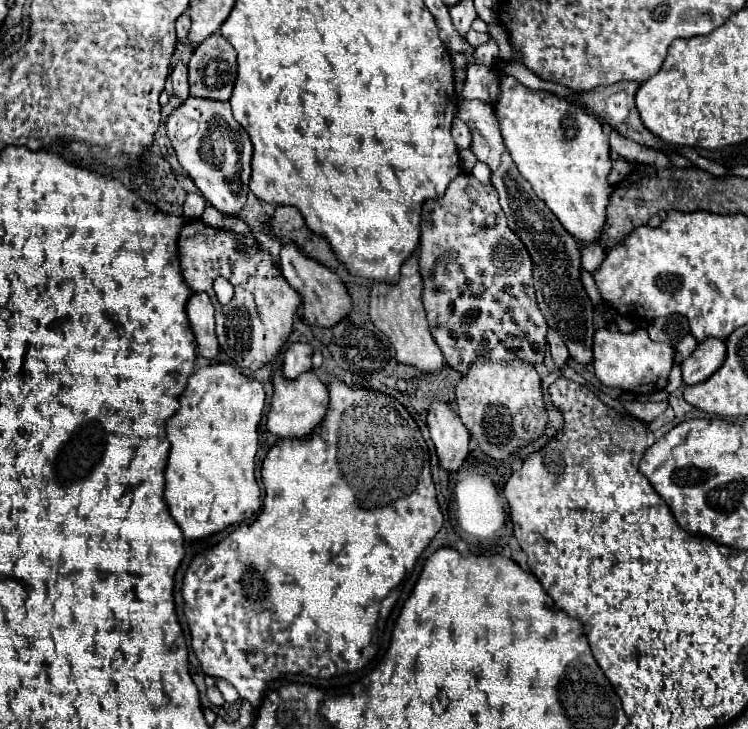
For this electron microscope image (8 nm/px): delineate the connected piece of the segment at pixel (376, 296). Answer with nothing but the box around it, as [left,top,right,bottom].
[369,253,443,371]

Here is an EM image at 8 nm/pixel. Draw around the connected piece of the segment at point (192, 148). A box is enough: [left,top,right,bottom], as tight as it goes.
[165,97,253,215]

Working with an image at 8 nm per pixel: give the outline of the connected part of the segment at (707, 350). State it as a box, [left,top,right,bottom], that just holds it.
[681,339,727,385]

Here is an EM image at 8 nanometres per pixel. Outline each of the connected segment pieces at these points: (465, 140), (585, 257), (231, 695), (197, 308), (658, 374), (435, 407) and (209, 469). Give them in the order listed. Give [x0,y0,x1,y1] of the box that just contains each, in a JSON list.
[[451,117,471,150],[579,241,605,273],[215,679,239,703],[185,293,217,359],[593,327,675,393],[427,399,469,471],[165,363,263,541]]

